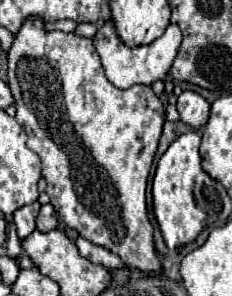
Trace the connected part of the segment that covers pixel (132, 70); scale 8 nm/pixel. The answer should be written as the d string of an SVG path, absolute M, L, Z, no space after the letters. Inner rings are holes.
M107 20L97 34L93 36L93 44L101 56L103 62L103 70L107 80L117 86L117 88L129 88L135 84L153 84L155 80L163 80L177 56L179 44L181 44L181 30L177 24L169 24L169 28L165 30L165 34L157 40L153 40L147 46L133 46L129 48L127 44L123 44L123 40L119 40L117 32L115 32L115 24L113 20Z

